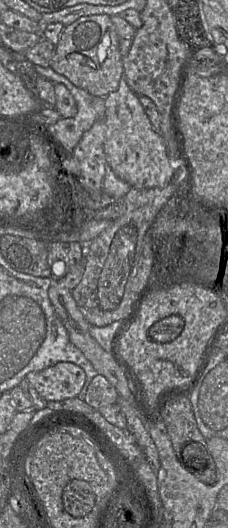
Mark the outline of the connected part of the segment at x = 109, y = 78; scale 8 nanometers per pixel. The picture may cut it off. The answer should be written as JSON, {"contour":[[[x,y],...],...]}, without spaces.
{"contour":[[[83,16],[65,26],[55,45],[50,67],[91,95],[106,97],[115,92],[124,75],[118,36],[110,16]]]}

